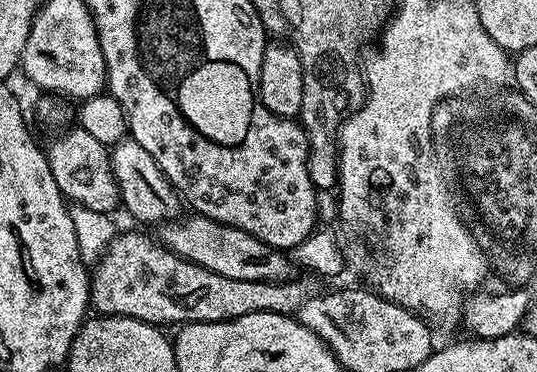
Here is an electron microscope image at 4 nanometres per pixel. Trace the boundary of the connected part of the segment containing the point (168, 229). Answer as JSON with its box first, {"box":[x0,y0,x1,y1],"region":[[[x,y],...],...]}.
{"box":[159,215,295,281],"region":[[[200,215],[178,216],[160,226],[159,240],[165,248],[179,255],[184,261],[195,263],[199,267],[207,267],[207,271],[215,271],[215,275],[223,275],[227,279],[243,279],[244,281],[292,281],[295,264],[288,252],[271,247],[255,235],[243,231],[234,225],[219,223],[210,217]]]}

